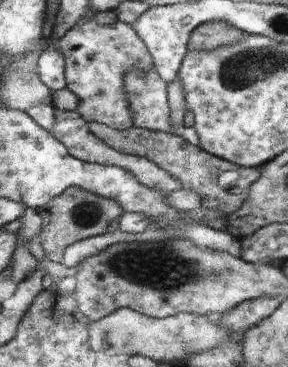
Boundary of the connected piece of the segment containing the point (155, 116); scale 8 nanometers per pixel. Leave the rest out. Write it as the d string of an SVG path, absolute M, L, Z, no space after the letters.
M155 70L146 77L132 71L127 77L127 88L135 111L135 127L182 136L185 125L171 125L167 85Z

